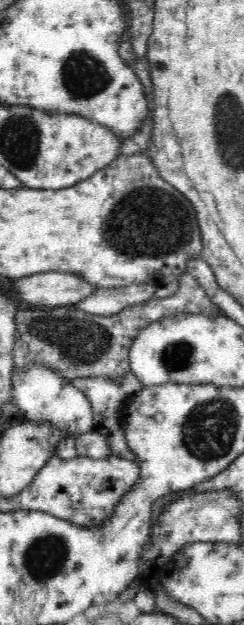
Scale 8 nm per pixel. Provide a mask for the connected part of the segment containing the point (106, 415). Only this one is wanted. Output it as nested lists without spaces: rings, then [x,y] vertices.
[[[129,370],[123,378],[74,378],[73,386],[87,396],[93,409],[93,432],[104,436],[110,446],[110,455],[117,458],[134,460],[135,455],[129,450],[124,435],[124,416],[122,415],[123,403],[138,393],[143,387],[140,380]]]

